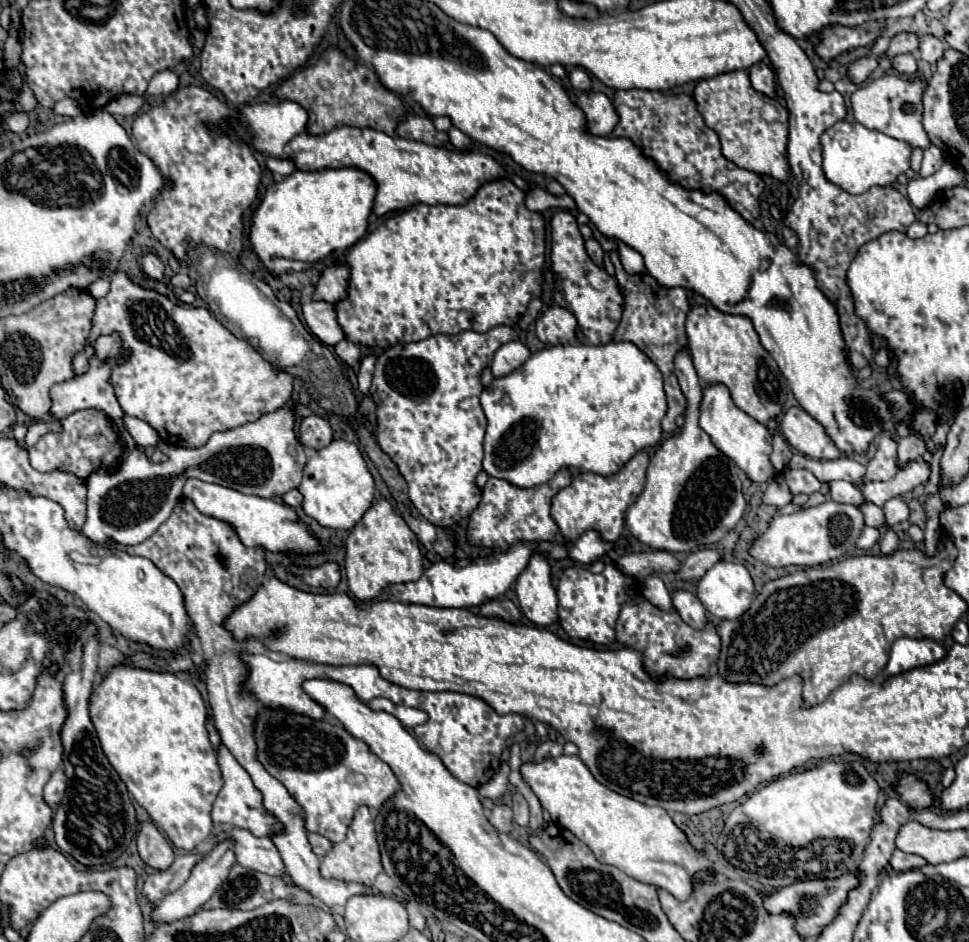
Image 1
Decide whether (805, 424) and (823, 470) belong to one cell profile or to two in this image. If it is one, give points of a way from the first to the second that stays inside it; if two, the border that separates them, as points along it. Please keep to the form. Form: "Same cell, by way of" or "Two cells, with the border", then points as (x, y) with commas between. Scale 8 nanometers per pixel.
Two cells, with the border (794, 452), (803, 454), (804, 456), (809, 456), (813, 459), (823, 461), (839, 460), (841, 457), (844, 456)

